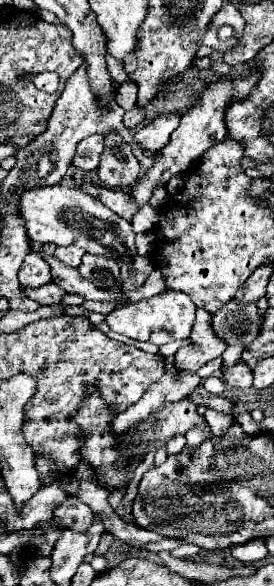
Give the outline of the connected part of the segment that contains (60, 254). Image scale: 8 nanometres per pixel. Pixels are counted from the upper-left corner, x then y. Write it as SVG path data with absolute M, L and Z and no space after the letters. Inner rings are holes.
M70 245L70 247L58 247L54 255L56 255L60 261L64 261L66 265L70 265L70 267L78 267L84 253L86 253L86 251L80 251L80 247L72 247L72 245Z

